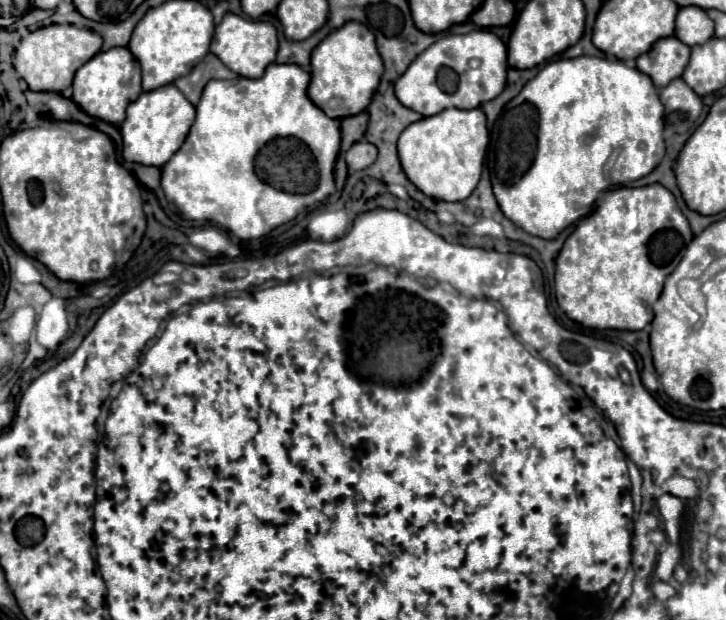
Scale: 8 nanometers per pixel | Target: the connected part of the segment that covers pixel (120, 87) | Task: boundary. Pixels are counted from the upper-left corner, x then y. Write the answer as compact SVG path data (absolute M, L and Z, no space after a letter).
M112 48L106 52L98 52L92 60L88 60L74 76L74 94L72 100L90 116L100 118L110 124L122 124L126 108L130 102L134 102L140 92L140 66L134 60L132 52L128 48Z

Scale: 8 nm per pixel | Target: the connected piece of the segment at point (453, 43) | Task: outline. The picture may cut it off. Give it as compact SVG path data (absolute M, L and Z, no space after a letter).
M488 30L450 34L418 54L396 80L396 98L422 116L434 116L446 108L473 109L496 98L507 84L507 45Z

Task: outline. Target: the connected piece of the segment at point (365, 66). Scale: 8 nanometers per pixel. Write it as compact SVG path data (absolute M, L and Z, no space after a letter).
M350 20L330 32L312 50L312 80L308 86L308 96L330 118L354 116L368 108L382 72L384 64L376 50L374 34L362 22Z

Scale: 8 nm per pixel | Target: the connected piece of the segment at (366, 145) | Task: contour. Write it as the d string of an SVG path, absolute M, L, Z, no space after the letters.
M360 140L356 144L352 144L352 148L346 152L346 162L350 170L362 170L366 166L370 166L376 160L376 146L372 146L368 140Z

